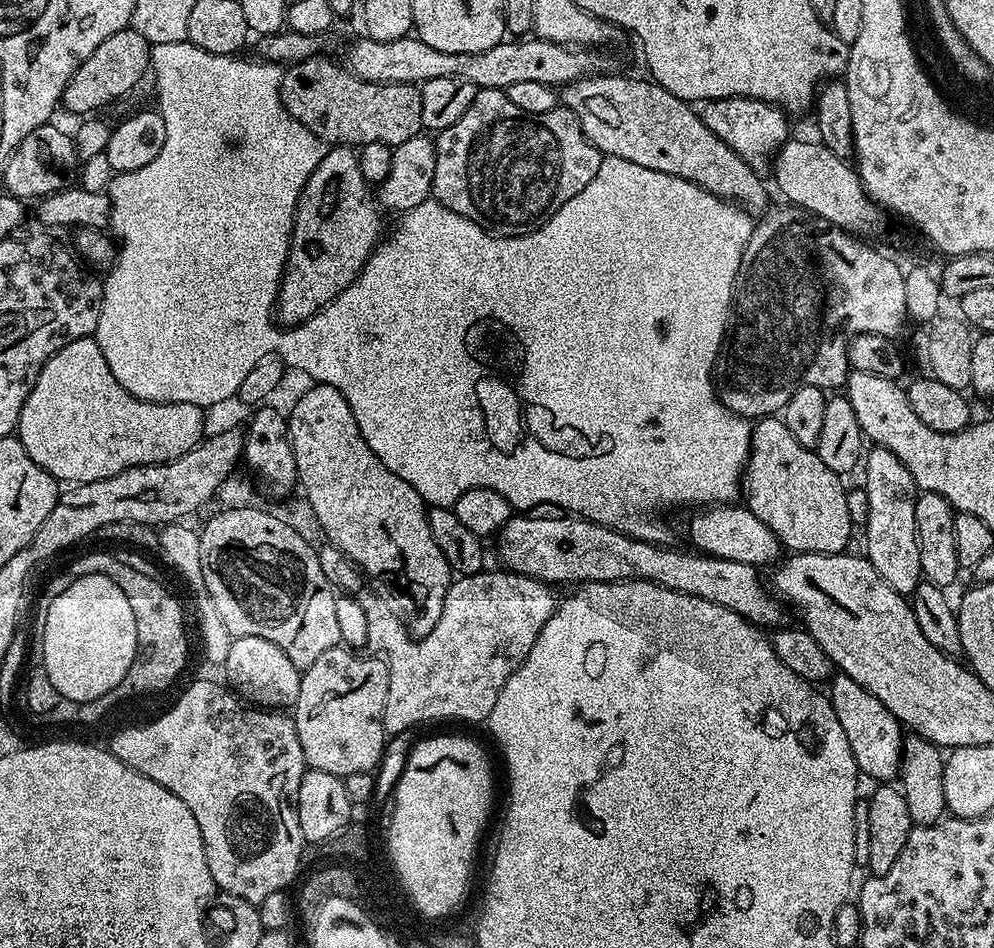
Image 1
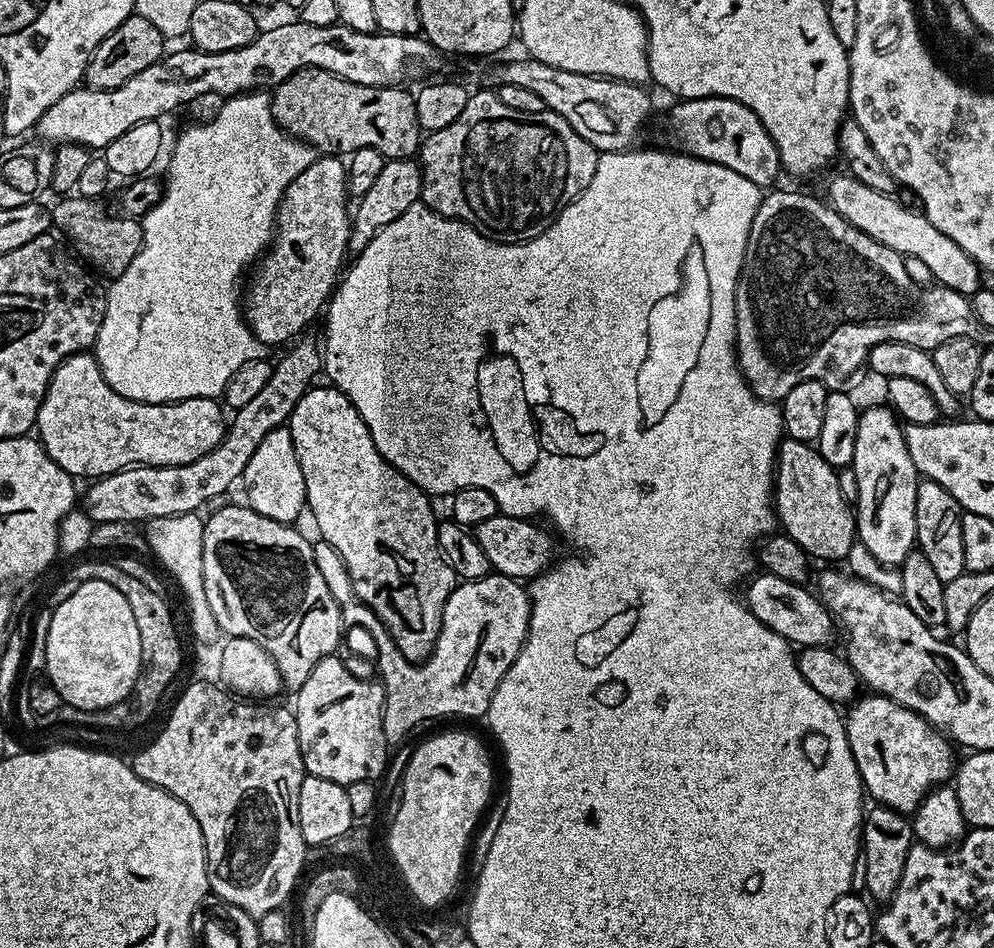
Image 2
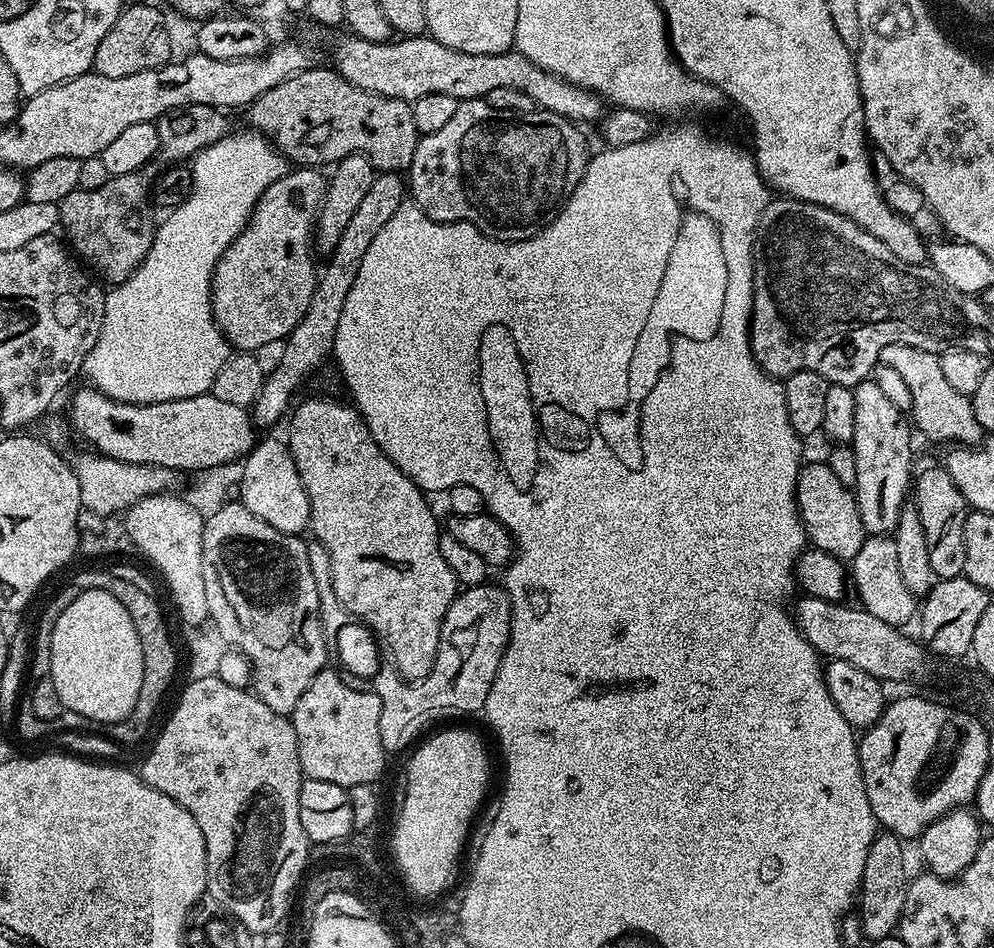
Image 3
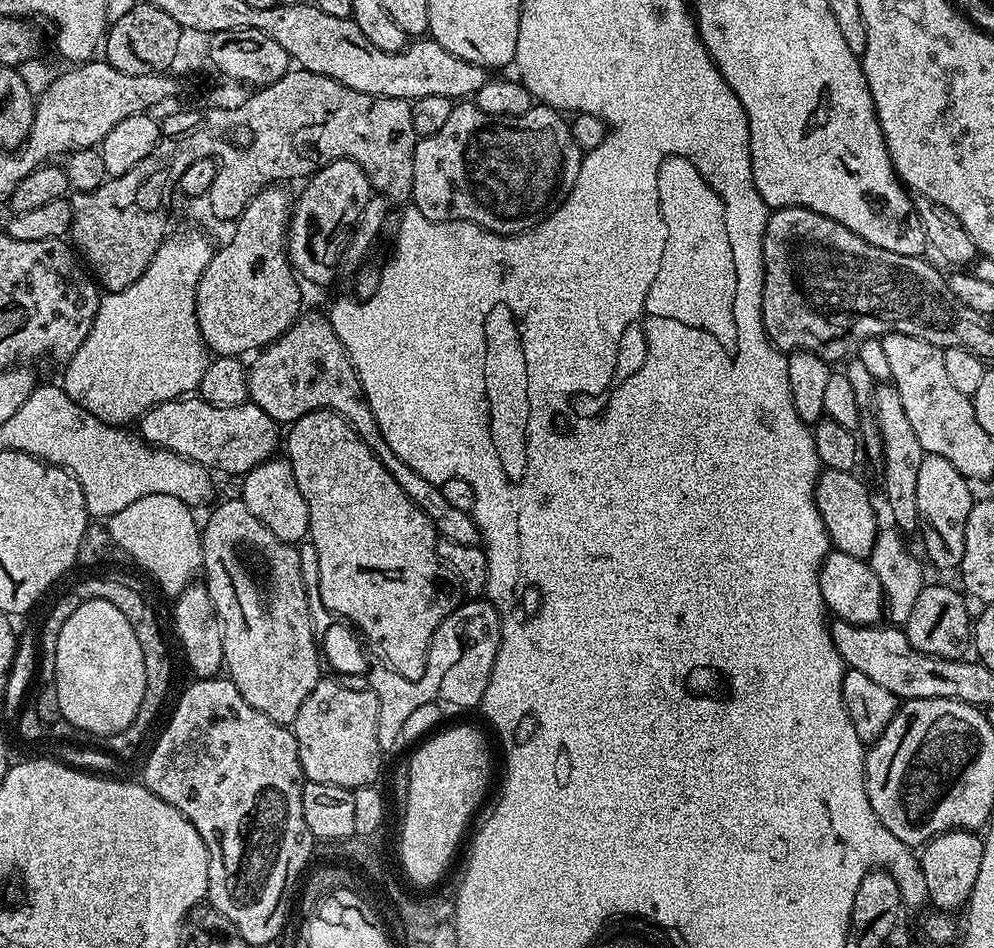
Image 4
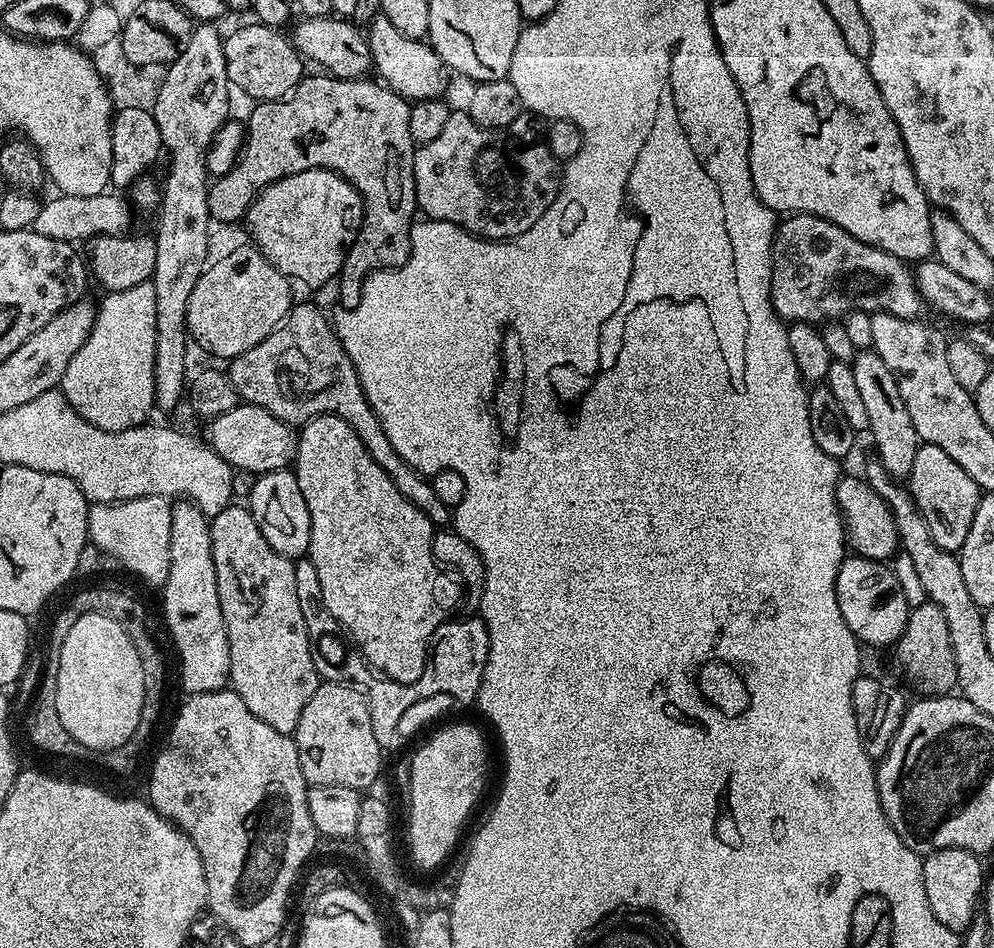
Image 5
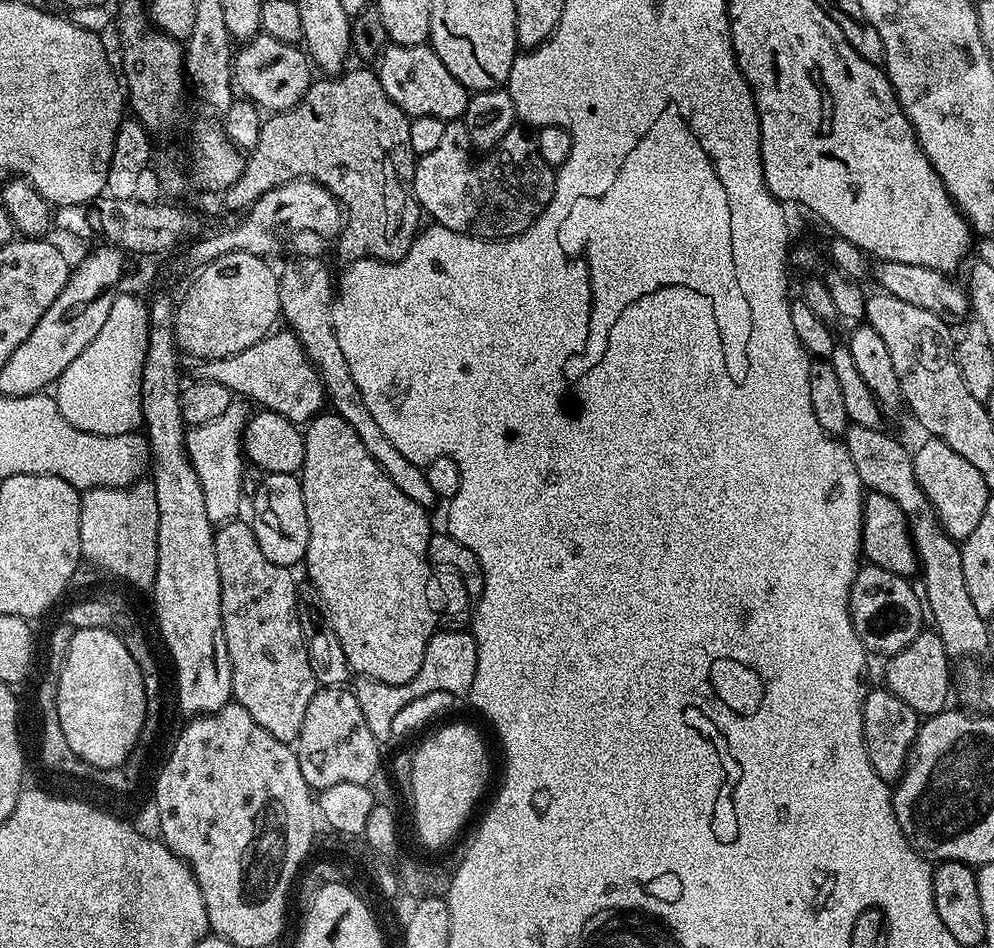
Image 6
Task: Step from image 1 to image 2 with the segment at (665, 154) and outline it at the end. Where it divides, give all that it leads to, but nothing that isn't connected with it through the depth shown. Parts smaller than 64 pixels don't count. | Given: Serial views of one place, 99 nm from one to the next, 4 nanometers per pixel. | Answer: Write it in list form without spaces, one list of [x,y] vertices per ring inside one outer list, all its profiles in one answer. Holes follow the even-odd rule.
[[[531,58],[523,59],[508,60],[505,64],[494,65],[484,76],[485,82],[488,83],[485,85],[523,86],[533,94],[538,94],[538,98],[542,98],[545,109],[566,118],[566,122],[570,122],[570,126],[574,126],[574,130],[578,130],[578,134],[582,134],[582,138],[586,138],[586,142],[590,142],[590,146],[594,146],[597,153],[627,152],[635,145],[632,143],[639,138],[640,131],[643,130],[644,123],[647,122],[648,115],[652,112],[652,100],[648,97],[647,87],[628,84],[624,80],[610,80],[607,76],[578,74],[570,70],[562,70],[558,66],[543,64]]]

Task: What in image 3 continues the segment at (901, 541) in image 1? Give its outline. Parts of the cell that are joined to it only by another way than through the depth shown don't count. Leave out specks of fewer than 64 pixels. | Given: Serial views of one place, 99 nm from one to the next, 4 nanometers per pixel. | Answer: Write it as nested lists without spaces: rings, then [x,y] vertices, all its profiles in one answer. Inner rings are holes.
[[[875,379],[863,380],[852,389],[852,393],[854,394],[854,438],[850,442],[850,447],[854,452],[857,467],[857,484],[854,491],[858,502],[858,514],[862,514],[862,526],[868,536],[887,536],[895,532],[898,526],[898,514],[910,496],[910,485],[914,480],[914,468],[912,472],[914,432],[910,427],[909,417],[900,412],[898,406],[892,405],[887,400],[886,394],[876,384]]]

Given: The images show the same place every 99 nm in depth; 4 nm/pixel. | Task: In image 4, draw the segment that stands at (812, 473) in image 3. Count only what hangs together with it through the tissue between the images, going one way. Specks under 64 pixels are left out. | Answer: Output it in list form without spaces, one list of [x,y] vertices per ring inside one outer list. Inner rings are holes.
[[[824,468],[816,479],[816,505],[826,526],[829,545],[835,551],[850,554],[850,558],[868,560],[874,548],[878,521],[876,508],[868,497],[868,488],[856,475],[855,471],[839,472]]]

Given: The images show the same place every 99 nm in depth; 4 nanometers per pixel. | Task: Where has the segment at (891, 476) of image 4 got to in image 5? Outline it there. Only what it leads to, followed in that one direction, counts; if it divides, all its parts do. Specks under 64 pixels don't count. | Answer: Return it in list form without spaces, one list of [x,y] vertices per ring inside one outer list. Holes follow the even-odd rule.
[[[871,350],[857,351],[851,365],[854,382],[866,406],[867,435],[872,436],[876,443],[875,455],[894,478],[907,478],[910,466],[914,466],[914,454],[918,454],[921,441],[914,430],[914,421],[906,410],[906,402],[902,402],[902,394],[898,394],[898,382],[890,366],[886,366],[886,362],[882,362],[882,358],[878,358],[878,354]]]

